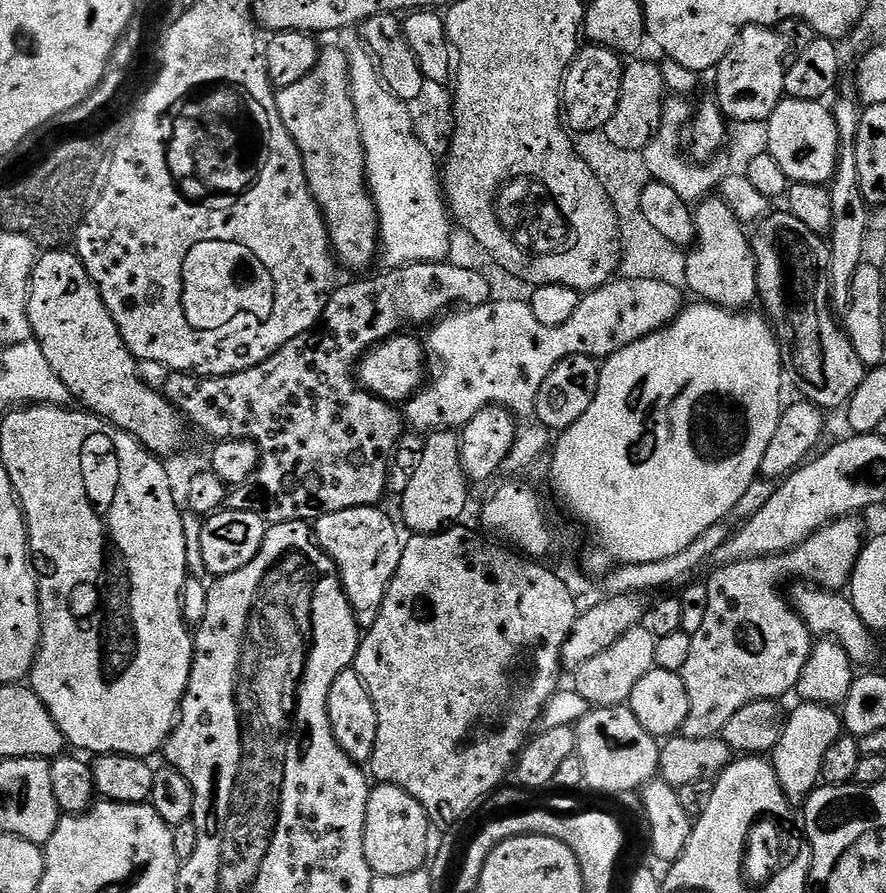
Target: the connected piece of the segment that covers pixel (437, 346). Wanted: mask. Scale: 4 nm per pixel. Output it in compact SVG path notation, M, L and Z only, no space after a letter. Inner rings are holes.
M613 278L601 288L593 292L585 292L578 302L578 310L562 326L547 328L534 318L531 303L520 300L500 300L489 302L477 308L465 307L463 310L453 311L431 325L426 352L440 363L440 369L431 373L426 386L407 401L402 408L402 416L416 432L431 434L445 430L459 430L463 428L474 414L489 406L503 408L517 418L531 417L536 411L536 399L542 382L546 382L546 374L571 356L591 356L593 358L607 358L630 346L630 342L638 342L650 333L657 332L672 323L685 307L685 293L679 288L670 286L666 282L653 280L625 280Z

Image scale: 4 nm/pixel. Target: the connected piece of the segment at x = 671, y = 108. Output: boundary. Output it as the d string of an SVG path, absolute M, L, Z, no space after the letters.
M673 97L665 101L662 122L658 134L643 150L648 175L653 181L658 181L669 186L686 203L694 204L708 195L711 195L721 181L730 173L730 162L726 156L719 156L707 164L695 164L683 153L683 129L687 127L692 117L692 106L687 99Z

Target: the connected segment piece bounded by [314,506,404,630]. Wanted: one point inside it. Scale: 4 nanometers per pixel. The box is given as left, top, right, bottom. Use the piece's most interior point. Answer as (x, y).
(365, 545)

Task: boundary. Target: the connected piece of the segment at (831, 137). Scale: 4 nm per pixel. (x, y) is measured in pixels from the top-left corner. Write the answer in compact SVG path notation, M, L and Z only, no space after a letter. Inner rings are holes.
M783 99L766 122L768 155L782 166L782 174L793 184L823 184L832 179L838 160L838 128L832 109L819 100Z

